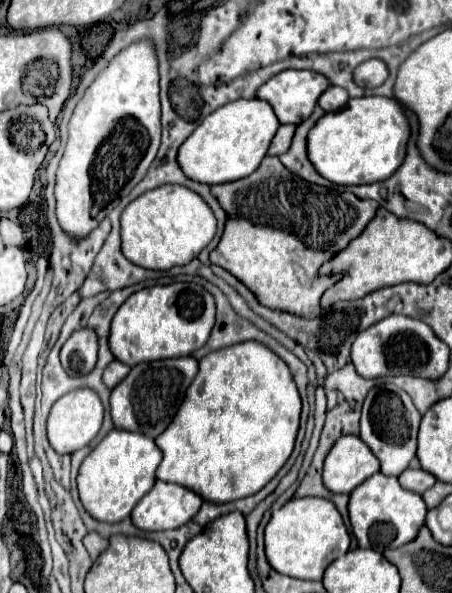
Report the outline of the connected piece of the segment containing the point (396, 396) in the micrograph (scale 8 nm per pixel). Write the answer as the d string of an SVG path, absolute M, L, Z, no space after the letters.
M375 386L369 390L365 402L363 402L363 416L361 416L361 440L373 450L373 454L381 462L381 472L399 476L403 470L407 470L409 462L417 454L417 432L419 432L421 414L417 412L413 400L409 400L409 394L401 388L387 388L387 386Z

